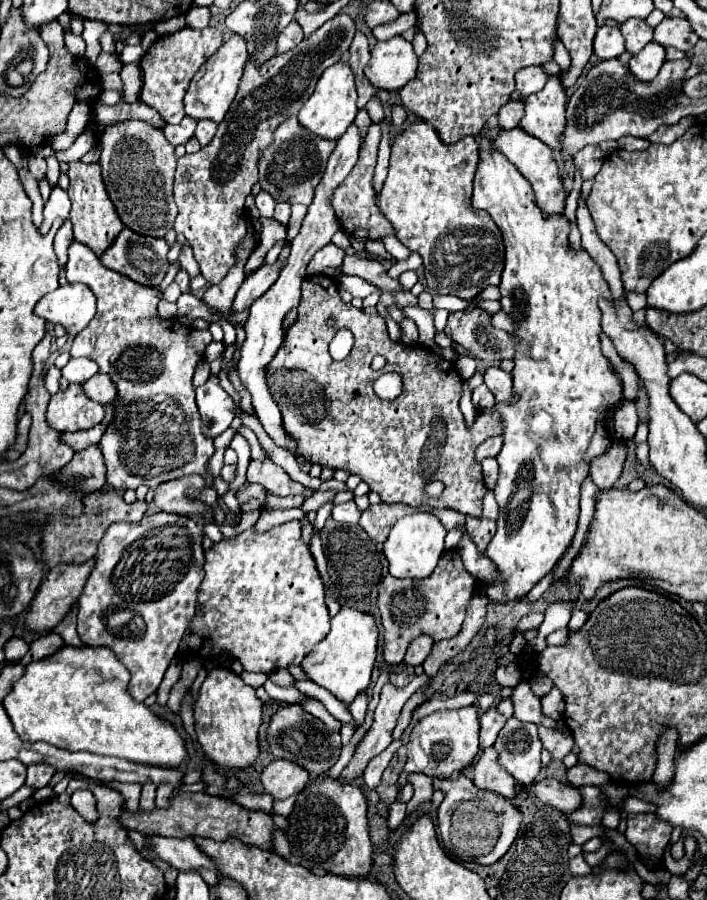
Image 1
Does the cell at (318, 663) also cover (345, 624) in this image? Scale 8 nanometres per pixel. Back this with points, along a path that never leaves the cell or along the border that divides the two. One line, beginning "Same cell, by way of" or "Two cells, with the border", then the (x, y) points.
Same cell, by way of (322, 668)

